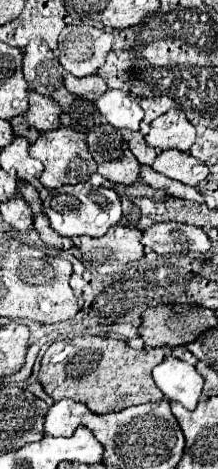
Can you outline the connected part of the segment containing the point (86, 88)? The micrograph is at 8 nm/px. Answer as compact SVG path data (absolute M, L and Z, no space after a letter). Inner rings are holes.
M66 75L64 77L64 87L78 95L78 97L84 97L84 99L90 99L90 101L96 101L108 87L106 83L102 81L100 75L88 75L88 77L74 77L74 75Z

